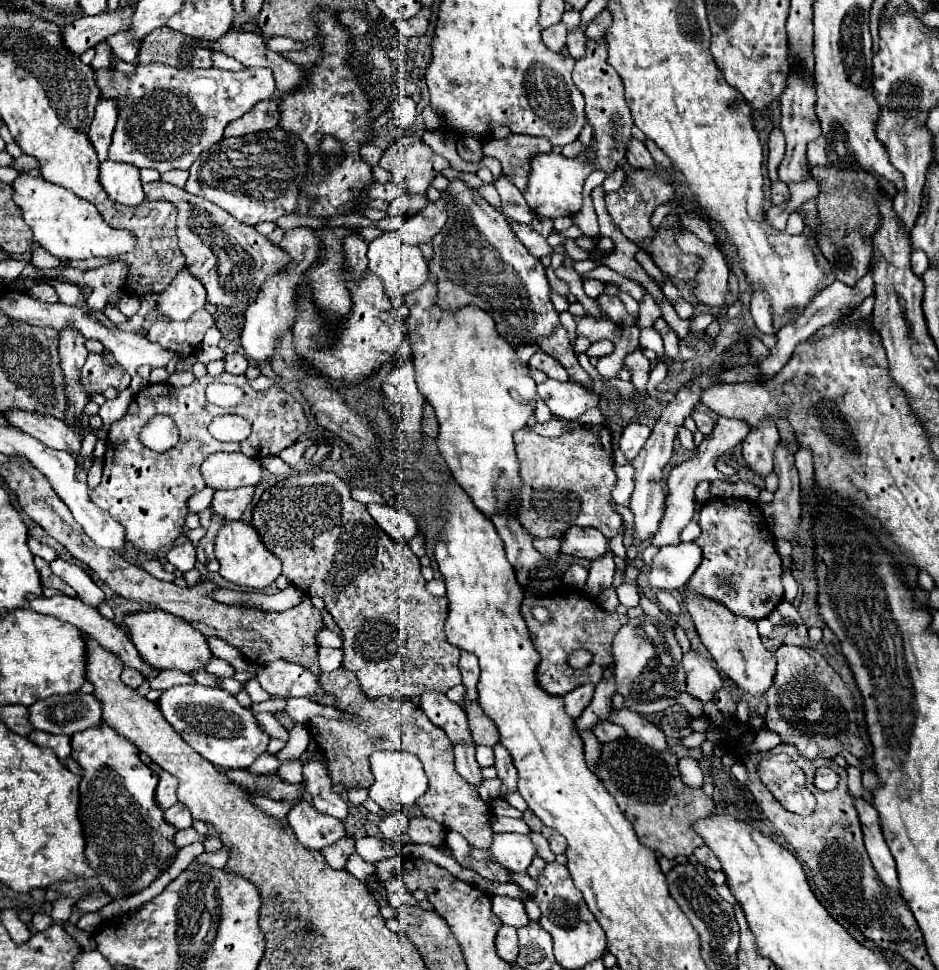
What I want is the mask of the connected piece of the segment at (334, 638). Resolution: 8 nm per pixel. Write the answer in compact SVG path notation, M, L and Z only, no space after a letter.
M322 629L318 635L320 635L318 637L320 647L338 647L338 649L342 647L342 639L336 633L332 633L330 629Z

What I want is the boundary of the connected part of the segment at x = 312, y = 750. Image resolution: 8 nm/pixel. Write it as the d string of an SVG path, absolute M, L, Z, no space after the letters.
M310 745L308 753L310 753L310 763L304 765L304 785L306 785L306 791L312 795L314 807L326 815L332 815L344 821L348 815L348 803L340 795L334 795L328 769L316 757L318 745Z

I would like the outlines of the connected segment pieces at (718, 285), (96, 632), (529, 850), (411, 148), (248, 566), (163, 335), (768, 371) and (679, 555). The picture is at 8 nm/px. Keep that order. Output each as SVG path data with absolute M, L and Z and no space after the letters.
M678 229L676 241L684 253L700 255L704 261L704 267L698 271L698 277L696 277L698 301L710 309L726 307L728 267L726 267L724 255L718 251L718 247L702 243L694 233L690 233L686 229Z
M58 593L58 595L54 595L54 597L28 595L26 599L28 599L28 605L30 605L30 609L32 609L32 611L38 611L38 613L42 613L42 615L52 615L52 617L56 617L56 619L60 619L60 621L68 621L70 625L78 627L78 629L80 629L80 631L84 631L86 635L90 635L90 637L94 637L96 641L100 641L100 645L102 645L102 647L106 647L108 651L112 651L112 653L120 655L120 659L124 661L124 665L134 667L134 669L140 669L146 677L154 677L154 675L158 675L158 669L150 667L146 661L142 661L142 659L140 659L140 655L138 655L138 651L136 651L134 643L130 641L128 633L126 633L126 631L122 631L120 627L112 625L108 619L104 619L104 617L102 617L94 607L88 607L88 605L84 605L82 601L78 601L78 599L74 599L74 597L66 597L66 595L62 595L62 593Z
M494 833L494 843L490 845L492 857L506 869L524 873L536 855L536 847L528 835L520 833Z
M402 133L392 141L380 159L380 167L392 173L394 183L408 185L408 193L426 195L438 169L450 167L450 163L436 155L424 141Z
M226 521L224 527L220 529L218 537L216 537L216 545L214 545L214 553L216 559L220 561L220 575L240 587L248 587L254 591L262 591L268 585L272 585L276 581L276 577L280 575L280 561L278 557L274 557L260 541L260 535L254 531L254 527L250 523L242 523L242 521Z
M206 309L196 311L188 321L176 323L168 319L160 319L152 323L148 331L148 339L160 343L166 351L178 353L180 357L192 355L204 337L204 333L212 327L212 317Z
M868 273L866 277L862 277L856 287L848 287L848 285L844 285L844 283L840 283L840 281L834 281L834 283L830 283L826 289L822 289L822 293L818 293L818 297L814 297L814 303L810 303L810 305L806 307L806 313L802 313L802 317L798 317L798 321L794 321L794 325L788 323L786 327L782 327L782 329L776 333L776 337L778 337L776 347L772 349L770 357L760 363L760 369L764 371L764 377L766 377L766 379L772 379L772 377L788 363L790 355L794 353L794 347L796 347L800 341L806 341L808 337L812 337L820 327L830 325L832 321L838 321L842 315L848 313L848 309L858 307L858 305L860 305L868 295L872 295L872 293L874 293L872 273Z
M678 543L662 547L652 559L648 583L652 589L678 591L686 585L702 561L702 551L696 543Z

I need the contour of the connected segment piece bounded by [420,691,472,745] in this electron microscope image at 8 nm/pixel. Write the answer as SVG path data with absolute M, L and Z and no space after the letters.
M424 691L422 701L420 701L420 709L428 715L428 719L436 727L440 727L446 733L446 737L450 739L452 745L456 745L456 743L470 745L472 743L466 713L462 711L460 705L448 701L444 693Z

